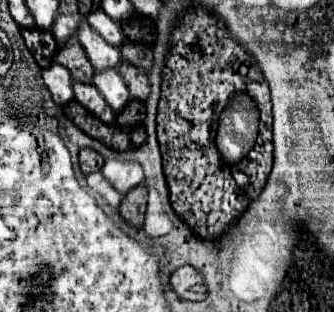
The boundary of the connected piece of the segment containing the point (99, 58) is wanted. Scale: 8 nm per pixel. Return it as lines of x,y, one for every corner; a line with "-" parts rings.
86,19
80,21
80,27
76,31
76,37
80,41
80,45
84,47
90,63
94,65
94,69
108,69
108,67
116,67
120,63
120,49
106,43
88,23

